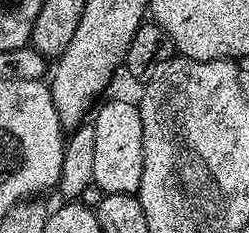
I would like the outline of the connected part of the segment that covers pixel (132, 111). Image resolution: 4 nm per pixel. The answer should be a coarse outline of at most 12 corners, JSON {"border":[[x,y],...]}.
{"border":[[137,103],[93,113],[94,184],[137,193],[144,130]]}

